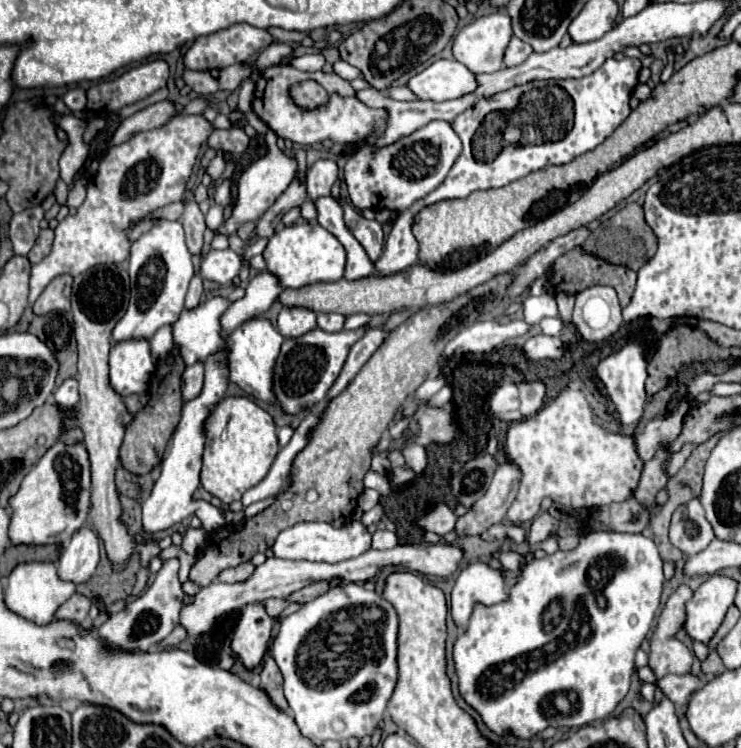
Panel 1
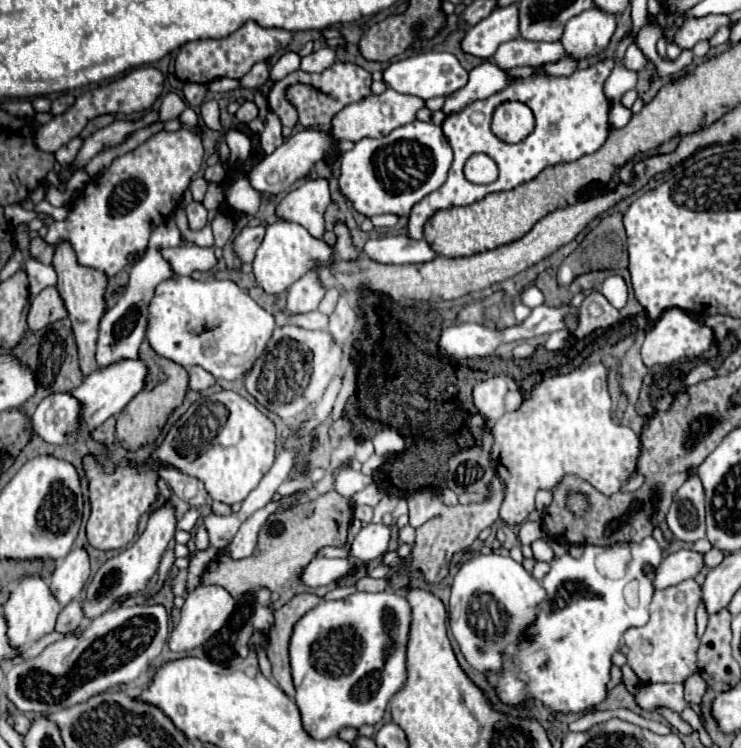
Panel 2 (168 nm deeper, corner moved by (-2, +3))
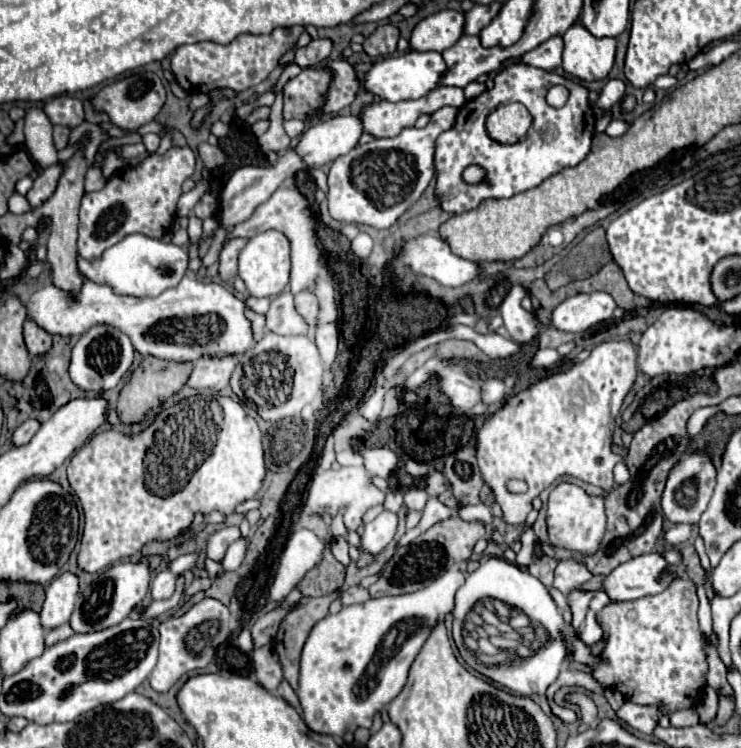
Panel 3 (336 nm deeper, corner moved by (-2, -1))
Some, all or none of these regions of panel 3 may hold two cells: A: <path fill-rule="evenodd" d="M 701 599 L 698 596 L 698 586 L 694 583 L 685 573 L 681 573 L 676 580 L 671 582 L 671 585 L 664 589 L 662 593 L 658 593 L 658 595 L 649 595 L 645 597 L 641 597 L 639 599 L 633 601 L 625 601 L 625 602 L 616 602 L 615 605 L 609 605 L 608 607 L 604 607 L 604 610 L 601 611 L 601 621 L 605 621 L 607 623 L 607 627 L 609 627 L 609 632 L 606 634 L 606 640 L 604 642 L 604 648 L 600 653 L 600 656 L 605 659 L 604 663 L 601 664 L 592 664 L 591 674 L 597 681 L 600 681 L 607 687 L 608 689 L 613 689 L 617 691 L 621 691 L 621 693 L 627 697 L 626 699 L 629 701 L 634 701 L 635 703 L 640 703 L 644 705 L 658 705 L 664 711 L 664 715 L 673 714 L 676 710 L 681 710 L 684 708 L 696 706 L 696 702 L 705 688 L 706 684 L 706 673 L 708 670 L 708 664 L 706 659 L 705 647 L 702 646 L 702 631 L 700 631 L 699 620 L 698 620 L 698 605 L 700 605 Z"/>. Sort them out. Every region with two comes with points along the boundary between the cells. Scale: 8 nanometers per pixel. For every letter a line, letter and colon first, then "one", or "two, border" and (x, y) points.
A: one

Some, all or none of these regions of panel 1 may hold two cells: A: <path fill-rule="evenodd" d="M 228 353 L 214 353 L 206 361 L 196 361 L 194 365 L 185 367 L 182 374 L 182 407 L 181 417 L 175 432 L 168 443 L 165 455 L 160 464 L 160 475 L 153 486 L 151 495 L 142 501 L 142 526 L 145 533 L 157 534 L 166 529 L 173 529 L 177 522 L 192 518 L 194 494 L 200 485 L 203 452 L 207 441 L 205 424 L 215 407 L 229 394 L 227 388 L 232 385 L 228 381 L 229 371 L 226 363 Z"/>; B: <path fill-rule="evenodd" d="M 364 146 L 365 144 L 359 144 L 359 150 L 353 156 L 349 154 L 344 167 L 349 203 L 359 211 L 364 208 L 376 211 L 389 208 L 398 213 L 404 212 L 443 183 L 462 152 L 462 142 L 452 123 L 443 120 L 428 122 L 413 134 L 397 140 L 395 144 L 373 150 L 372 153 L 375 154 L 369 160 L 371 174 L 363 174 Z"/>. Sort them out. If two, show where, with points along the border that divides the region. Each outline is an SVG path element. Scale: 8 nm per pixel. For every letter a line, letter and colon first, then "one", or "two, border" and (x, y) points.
A: two, border (203, 362), (202, 388), (194, 397), (184, 403)
B: one

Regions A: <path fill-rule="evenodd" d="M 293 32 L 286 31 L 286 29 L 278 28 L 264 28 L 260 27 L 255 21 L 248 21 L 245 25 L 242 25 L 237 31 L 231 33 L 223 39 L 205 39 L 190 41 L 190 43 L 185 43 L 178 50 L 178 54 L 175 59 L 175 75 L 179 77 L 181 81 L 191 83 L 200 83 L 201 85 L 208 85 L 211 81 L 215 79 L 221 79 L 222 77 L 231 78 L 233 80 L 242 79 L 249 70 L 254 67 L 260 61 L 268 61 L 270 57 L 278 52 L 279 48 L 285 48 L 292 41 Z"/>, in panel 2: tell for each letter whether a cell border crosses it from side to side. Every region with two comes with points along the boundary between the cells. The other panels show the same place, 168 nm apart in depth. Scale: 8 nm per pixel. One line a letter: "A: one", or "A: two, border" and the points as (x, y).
A: one

